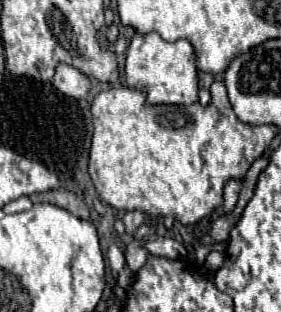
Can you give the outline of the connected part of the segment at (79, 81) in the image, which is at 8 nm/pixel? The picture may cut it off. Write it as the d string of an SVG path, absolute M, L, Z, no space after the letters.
M57 64L53 86L69 98L85 98L91 92L91 78L69 64Z

